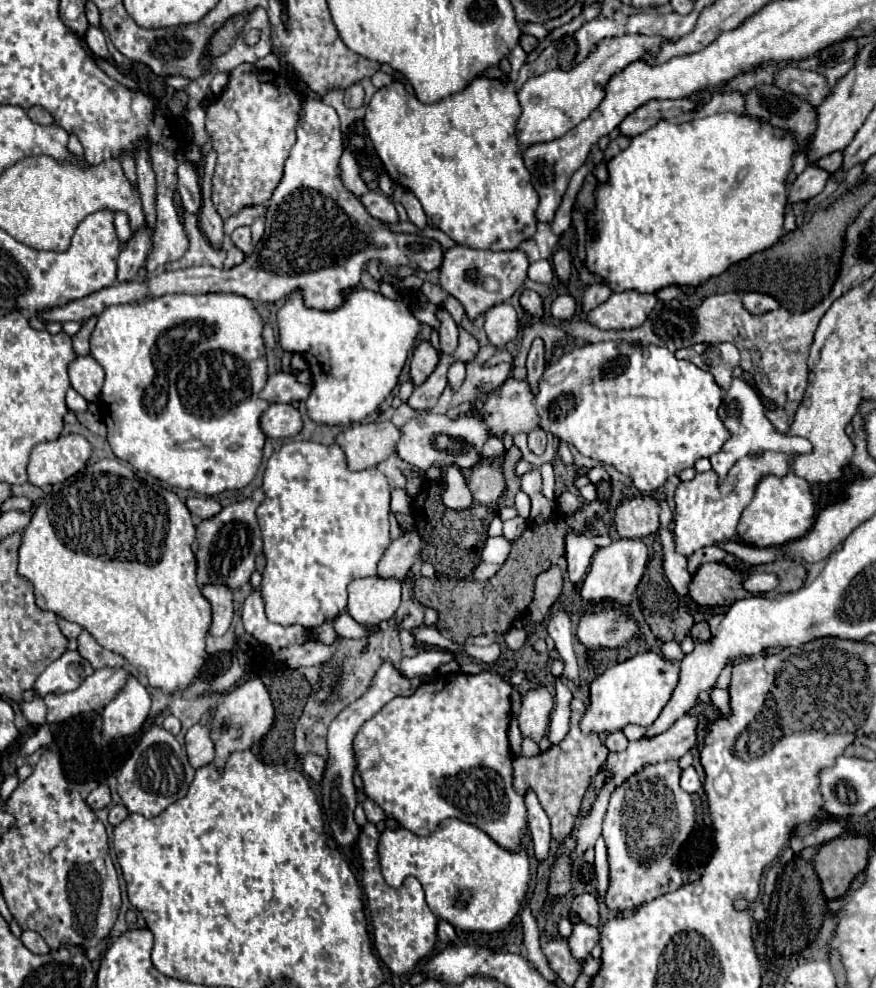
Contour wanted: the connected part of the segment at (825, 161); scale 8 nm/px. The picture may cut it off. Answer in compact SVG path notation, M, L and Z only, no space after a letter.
M833 152L829 156L823 156L821 160L815 160L813 164L819 166L819 168L823 168L823 170L827 170L831 174L831 172L835 172L841 166L841 158L843 158L841 152Z

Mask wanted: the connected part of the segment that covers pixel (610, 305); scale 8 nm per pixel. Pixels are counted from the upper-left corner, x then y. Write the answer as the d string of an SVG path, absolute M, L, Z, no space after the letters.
M633 290L611 294L607 302L589 312L589 322L601 330L631 330L641 326L655 308L655 294L639 294Z

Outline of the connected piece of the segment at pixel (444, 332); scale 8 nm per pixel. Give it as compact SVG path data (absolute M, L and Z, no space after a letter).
M443 308L437 312L437 316L439 316L439 320L443 320L443 322L441 322L441 328L439 328L441 352L443 352L443 354L453 354L453 352L457 350L457 346L459 346L459 342L457 342L459 328L457 328L457 324L453 322L453 318L451 318Z

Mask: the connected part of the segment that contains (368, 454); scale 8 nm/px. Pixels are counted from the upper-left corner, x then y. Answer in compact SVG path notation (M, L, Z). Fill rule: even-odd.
M373 422L345 428L337 442L347 454L349 470L365 470L387 460L395 452L399 438L401 432L393 422Z

